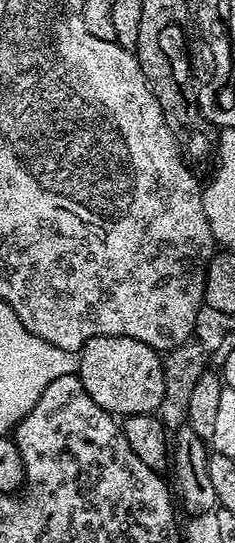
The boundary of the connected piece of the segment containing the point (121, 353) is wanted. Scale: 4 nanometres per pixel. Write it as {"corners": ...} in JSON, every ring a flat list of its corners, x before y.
{"corners":[[100,335,88,339,79,352,79,378,91,401,114,417,160,412,165,396,162,356,151,345,135,341,135,337]]}

